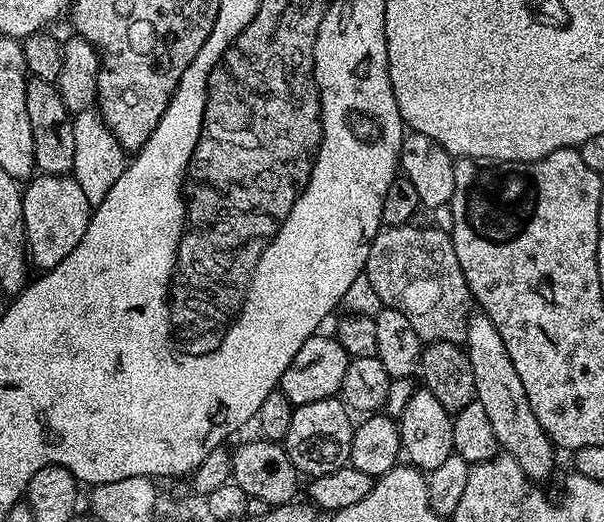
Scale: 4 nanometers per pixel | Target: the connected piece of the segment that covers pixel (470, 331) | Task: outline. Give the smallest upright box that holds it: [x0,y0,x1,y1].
[465,313,557,481]

